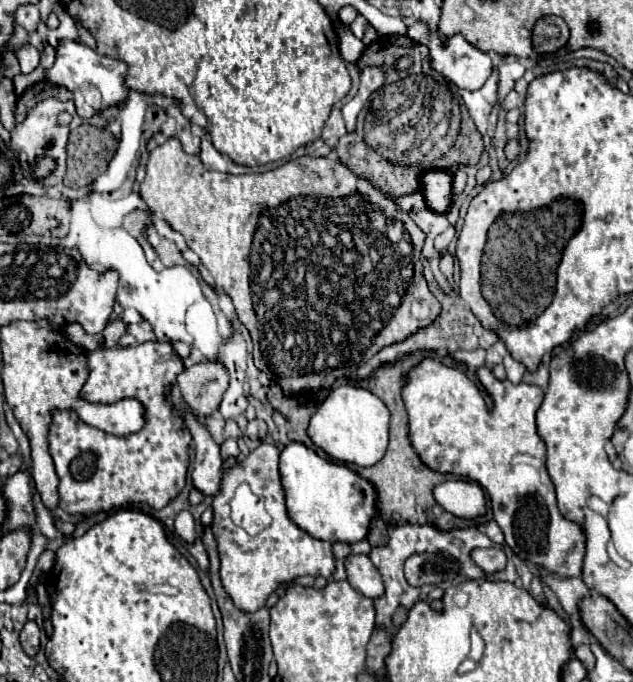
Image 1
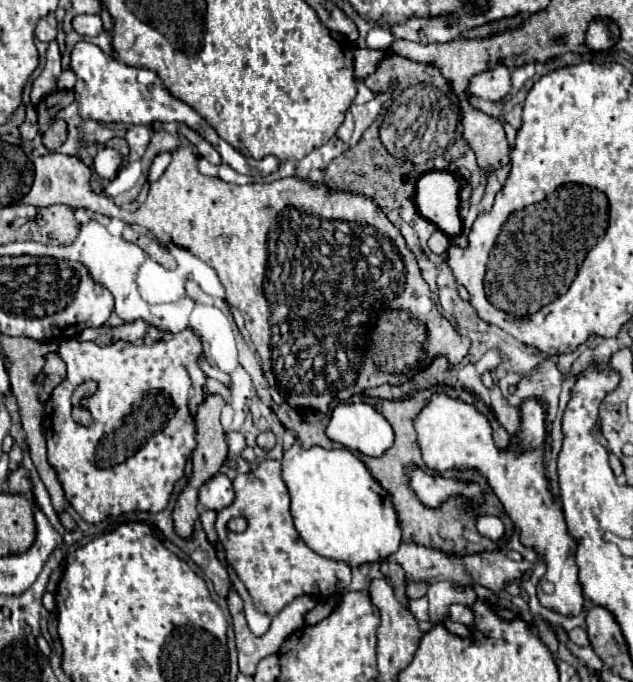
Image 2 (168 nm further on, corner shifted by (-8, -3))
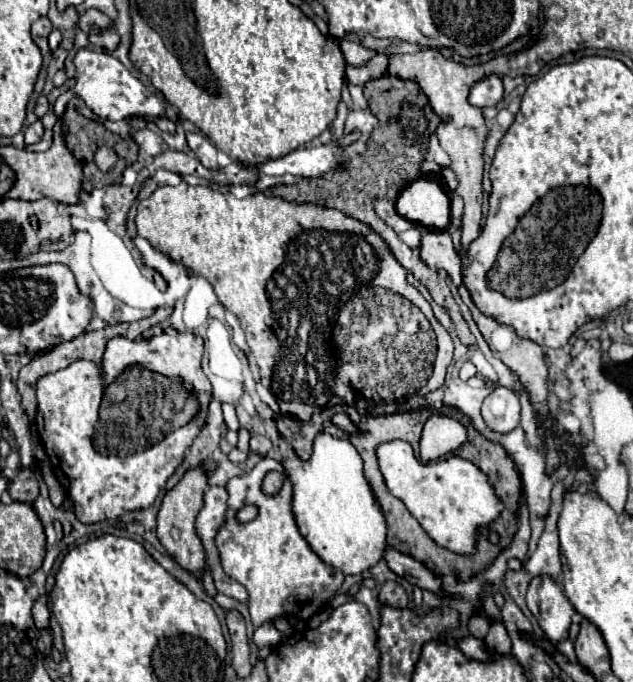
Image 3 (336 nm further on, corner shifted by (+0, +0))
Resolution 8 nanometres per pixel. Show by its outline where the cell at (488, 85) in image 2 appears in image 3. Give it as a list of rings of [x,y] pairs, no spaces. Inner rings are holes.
[[[485,77],[483,81],[475,83],[469,95],[471,105],[483,109],[483,107],[495,107],[503,99],[503,83],[499,77]]]

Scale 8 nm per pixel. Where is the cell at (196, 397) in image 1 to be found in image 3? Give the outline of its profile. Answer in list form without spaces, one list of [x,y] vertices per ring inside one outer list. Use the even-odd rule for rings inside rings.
[[[201,467],[185,473],[185,477],[171,491],[167,491],[157,515],[157,537],[161,545],[181,569],[193,573],[197,579],[201,579],[205,571],[205,549],[195,533],[195,517],[203,507],[205,487],[207,487],[207,475]]]

